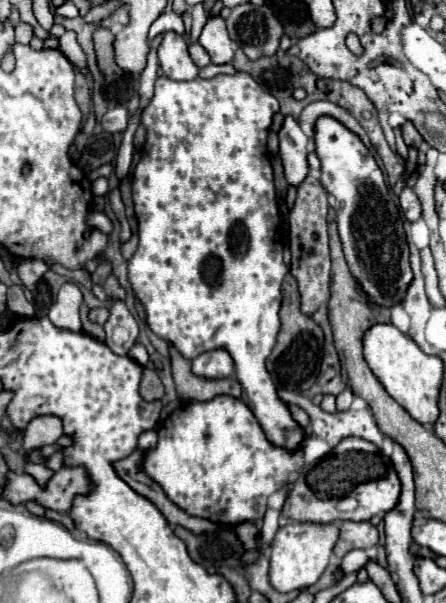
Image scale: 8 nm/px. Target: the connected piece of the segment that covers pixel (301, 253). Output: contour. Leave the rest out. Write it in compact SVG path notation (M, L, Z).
M306 176L298 186L296 202L290 210L290 272L298 282L302 296L302 312L314 314L330 298L330 248L328 248L328 194L314 176Z

